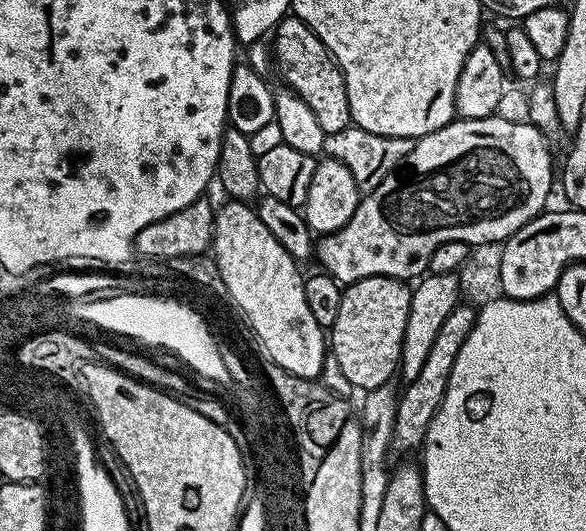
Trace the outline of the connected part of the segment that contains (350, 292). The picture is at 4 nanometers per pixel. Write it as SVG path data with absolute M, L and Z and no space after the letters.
M393 277L358 279L344 289L338 319L330 330L330 353L337 357L353 390L381 387L397 376L411 298L412 289Z

